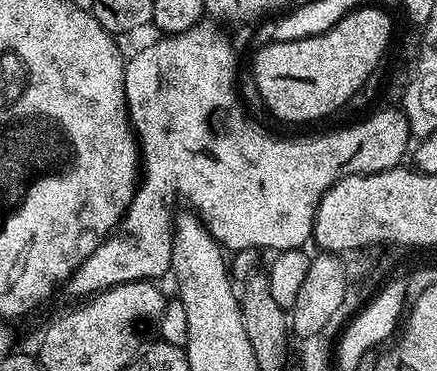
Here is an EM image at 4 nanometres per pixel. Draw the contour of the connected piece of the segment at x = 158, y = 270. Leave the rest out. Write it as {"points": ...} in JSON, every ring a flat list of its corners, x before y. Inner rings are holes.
{"points":[[200,22,194,28,164,35,163,40,155,40,152,44,144,46,140,52,135,52,126,61,123,69,125,78,125,98,127,99,127,117,131,120,131,127,135,129,135,139,139,141,141,153,141,179,135,189,135,196,131,199,131,204,127,207,127,212,120,220,115,231,107,239,85,258,85,262,72,275,65,285,65,291,71,296,83,296,79,298,90,298,100,292,108,292,110,288,117,287,118,284,128,284,134,280,158,281,158,276,168,275,171,267,171,238,173,235,173,211,171,203,175,200,175,192,181,199,187,200,188,209,193,210,207,227,211,237,224,249,232,253,240,252,242,248,253,248,264,250,282,250,285,248,303,248,306,240,310,241,313,236,315,226,315,211,322,196,335,185,338,180,345,179,346,176,368,176,374,172,384,172,396,167,403,155,408,155,409,145,413,137,411,128,407,125,407,117,402,111,387,108,384,112,372,111,368,120,363,120,360,124,355,124,352,128,343,128,340,132,335,132,332,136,311,136,308,140,274,140,267,132,262,132,260,125,248,115,240,93,237,91,237,69,235,70,235,56,231,53,231,48,207,25,207,22]]}

